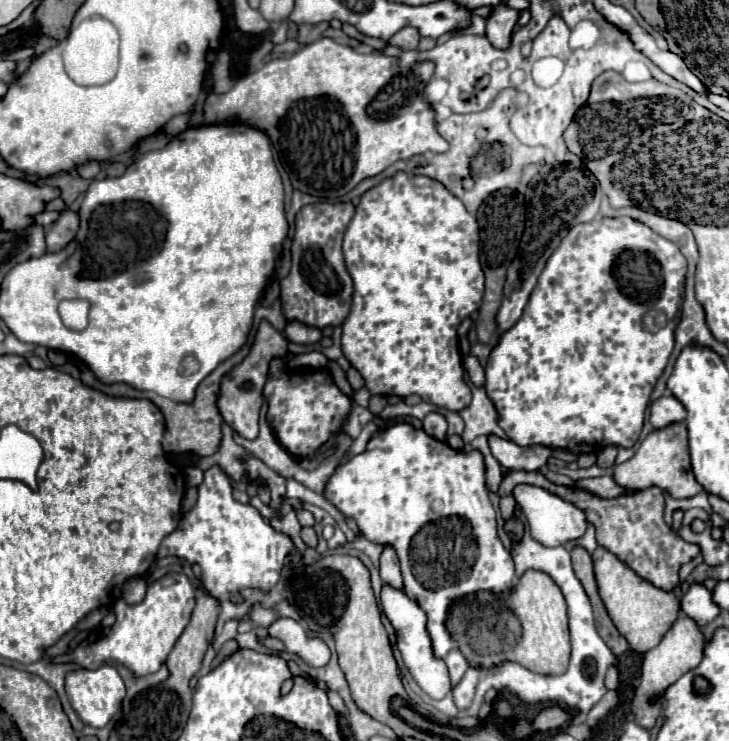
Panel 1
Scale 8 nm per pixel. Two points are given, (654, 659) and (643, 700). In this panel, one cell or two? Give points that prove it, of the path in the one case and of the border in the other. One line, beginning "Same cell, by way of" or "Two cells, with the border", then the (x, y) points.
Same cell, by way of (657, 680)

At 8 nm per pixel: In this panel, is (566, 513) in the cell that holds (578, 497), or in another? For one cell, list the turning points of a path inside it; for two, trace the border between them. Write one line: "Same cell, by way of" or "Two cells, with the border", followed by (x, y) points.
Two cells, with the border (521, 484), (541, 487), (550, 493), (554, 493), (554, 495), (558, 495), (564, 501), (573, 503), (580, 511), (584, 512), (589, 524)

